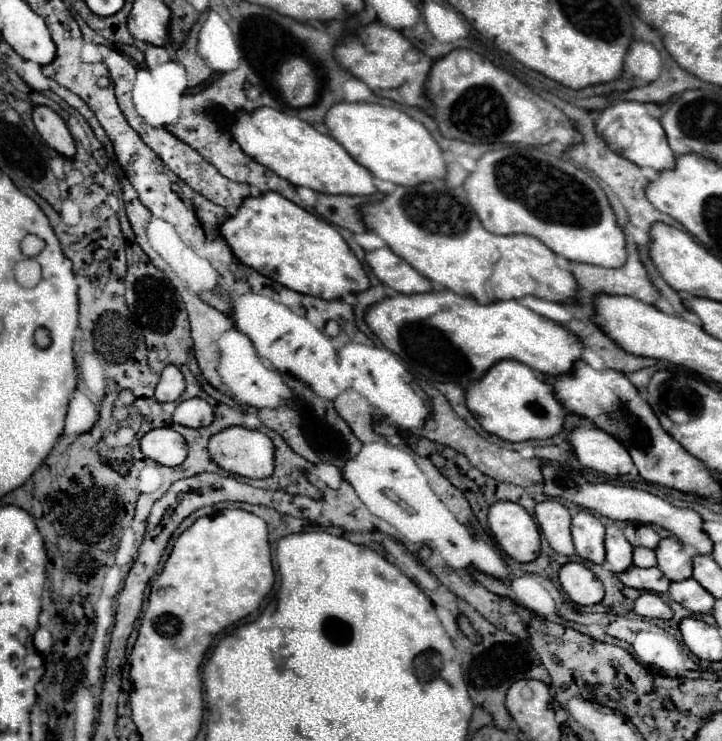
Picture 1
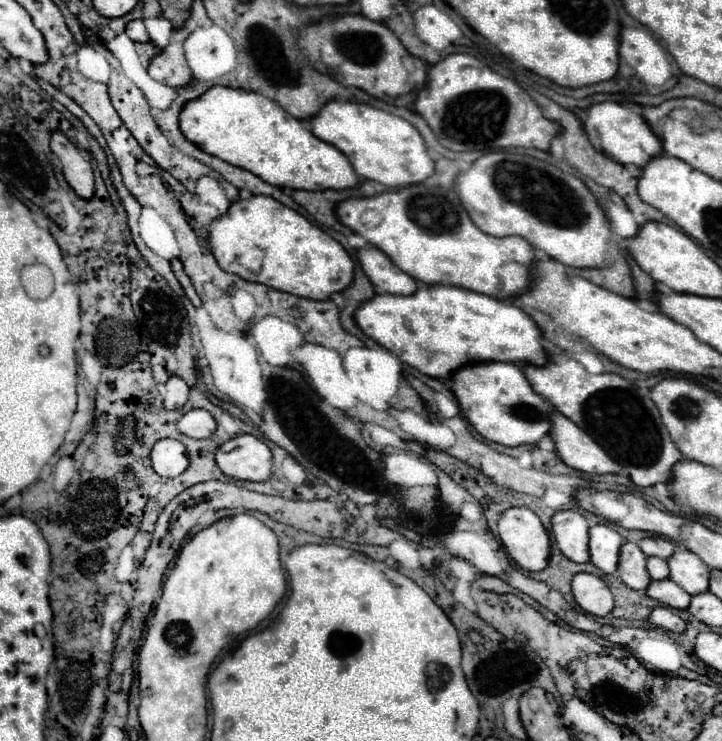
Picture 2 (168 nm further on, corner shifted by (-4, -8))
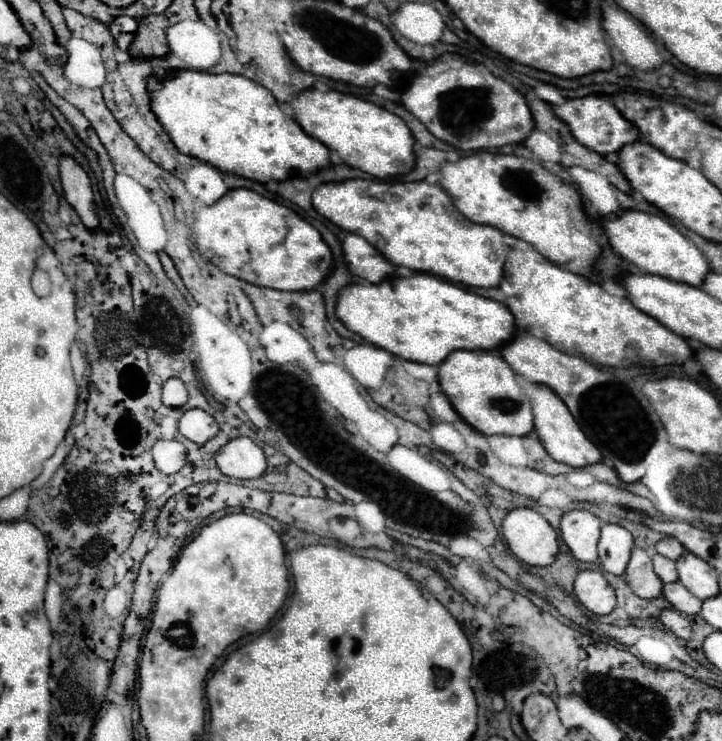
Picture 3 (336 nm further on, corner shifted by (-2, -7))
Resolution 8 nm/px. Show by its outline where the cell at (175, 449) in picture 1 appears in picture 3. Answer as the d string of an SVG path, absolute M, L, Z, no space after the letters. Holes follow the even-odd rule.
M176 439L156 441L152 447L154 463L164 475L172 475L186 465L186 447Z

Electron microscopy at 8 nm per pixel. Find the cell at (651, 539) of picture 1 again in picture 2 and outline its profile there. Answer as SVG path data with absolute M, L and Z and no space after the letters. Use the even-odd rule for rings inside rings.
M650 536L650 538L644 538L638 542L640 550L644 550L646 556L658 556L658 558L670 558L674 554L674 544L666 538L660 538L660 536Z

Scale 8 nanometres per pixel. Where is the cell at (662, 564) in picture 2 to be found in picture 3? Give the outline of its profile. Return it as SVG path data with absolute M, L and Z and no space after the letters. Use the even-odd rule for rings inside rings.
M654 555L652 557L654 563L654 573L664 581L664 583L672 583L678 581L678 573L676 573L676 565L672 559L666 559L662 555Z

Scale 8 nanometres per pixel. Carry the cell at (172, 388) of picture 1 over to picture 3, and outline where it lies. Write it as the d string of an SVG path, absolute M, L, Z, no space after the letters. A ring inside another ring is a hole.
M168 379L162 389L162 403L166 407L184 407L188 401L186 385L180 379Z

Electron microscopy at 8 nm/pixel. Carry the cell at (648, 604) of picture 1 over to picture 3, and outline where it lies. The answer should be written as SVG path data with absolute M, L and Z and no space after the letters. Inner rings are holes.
M664 609L662 613L660 613L660 621L662 621L662 625L666 627L666 629L670 629L674 635L678 635L680 639L690 639L690 635L692 635L692 629L690 629L690 621L682 615L682 613L678 613L676 609Z

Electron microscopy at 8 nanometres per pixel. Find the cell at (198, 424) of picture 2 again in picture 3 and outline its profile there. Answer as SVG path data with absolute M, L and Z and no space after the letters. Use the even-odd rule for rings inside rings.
M202 409L186 411L178 421L178 429L186 439L198 445L204 445L208 439L212 439L220 431L216 419Z

